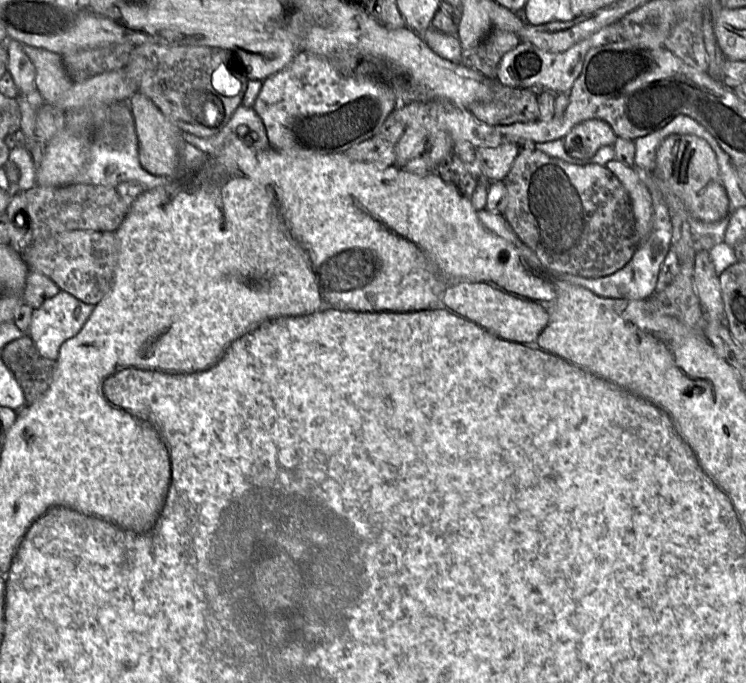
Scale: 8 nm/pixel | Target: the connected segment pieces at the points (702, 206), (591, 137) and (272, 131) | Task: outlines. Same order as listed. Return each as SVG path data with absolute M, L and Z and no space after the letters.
M672 134L659 145L653 174L660 178L694 218L718 222L729 215L729 199L720 177L715 153L707 142L695 135Z
M589 119L575 125L563 140L564 150L576 159L589 159L601 147L614 145L617 135L605 121Z
M300 51L281 71L263 81L253 108L261 118L270 146L288 154L342 154L378 133L388 115L396 109L393 89L365 77L340 74L326 59Z

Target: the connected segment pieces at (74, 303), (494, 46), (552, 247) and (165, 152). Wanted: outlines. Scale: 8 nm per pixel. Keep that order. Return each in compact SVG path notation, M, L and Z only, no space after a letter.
M60 290L57 295L47 299L38 309L34 309L28 333L39 354L50 360L57 360L62 344L79 333L93 312L94 306Z
M491 18L490 20L493 28L489 34L473 48L468 50L462 49L460 61L456 63L460 63L467 68L480 72L490 79L497 79L497 67L501 58L505 53L515 48L520 40L516 34L501 30L493 24L493 20Z
M535 149L517 155L503 182L507 204L502 215L552 275L602 278L632 259L638 241L631 201L607 167L570 164Z
M139 91L133 93L127 102L134 117L139 160L142 167L150 174L168 179L183 177L178 154L178 142L179 138L182 139L182 129L167 118L152 100Z

